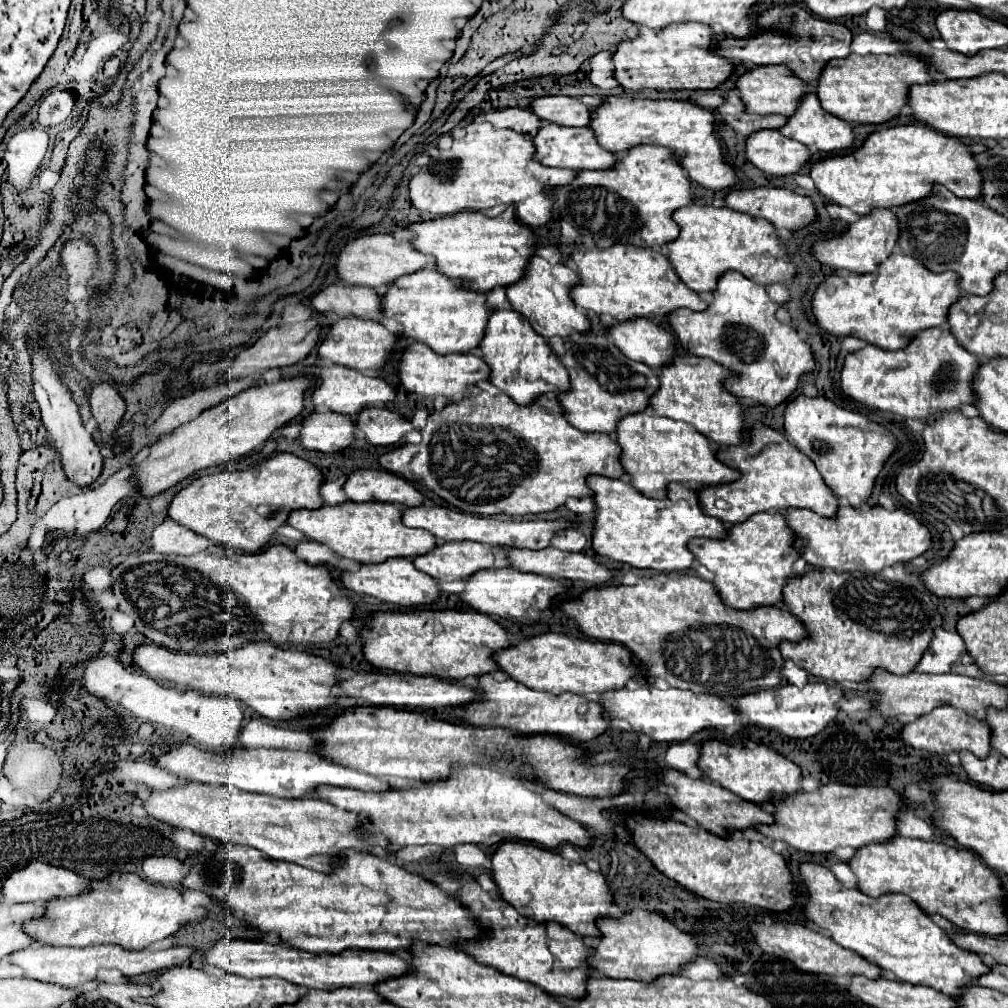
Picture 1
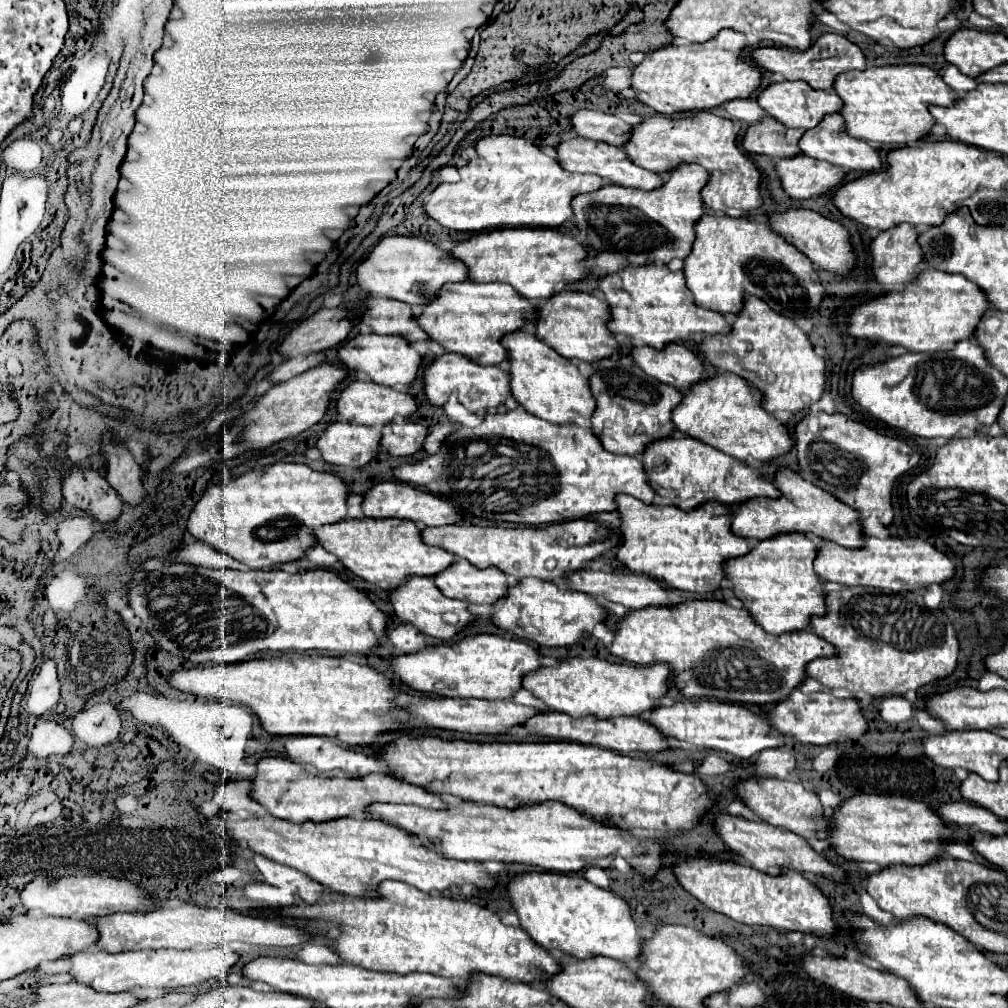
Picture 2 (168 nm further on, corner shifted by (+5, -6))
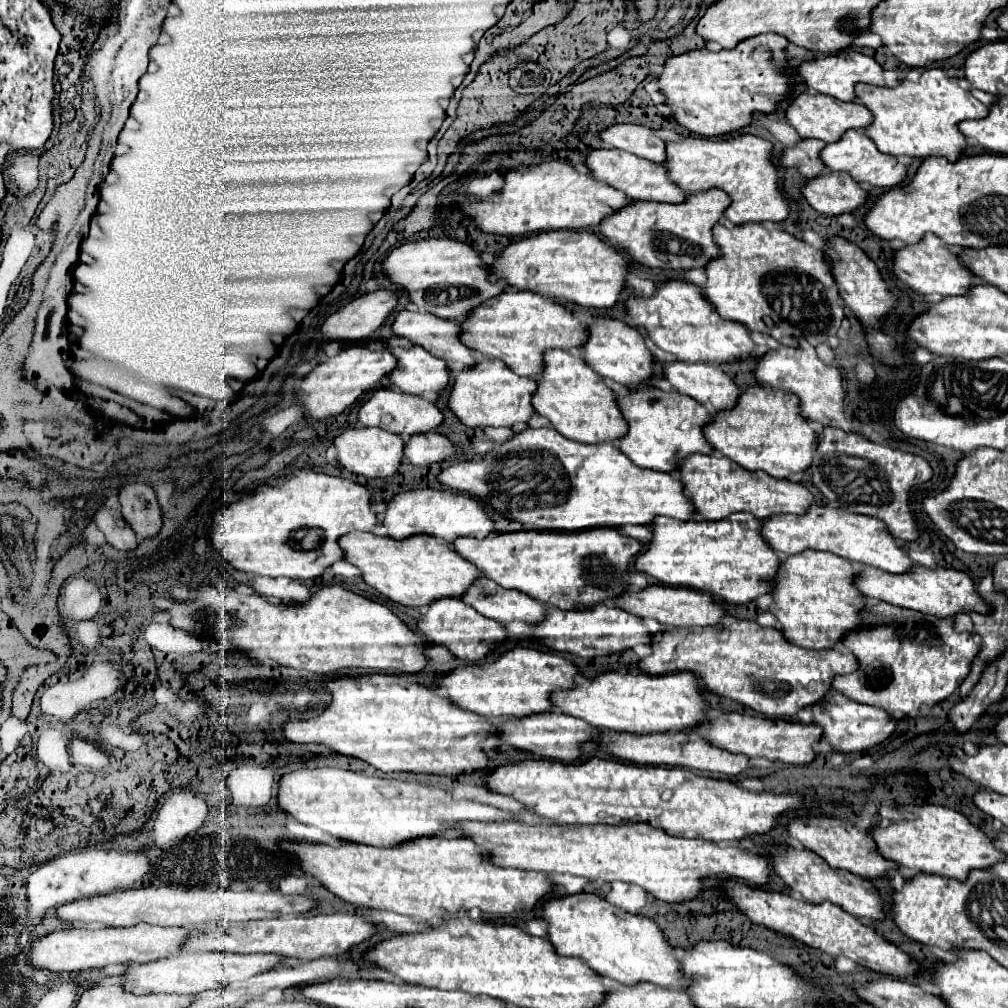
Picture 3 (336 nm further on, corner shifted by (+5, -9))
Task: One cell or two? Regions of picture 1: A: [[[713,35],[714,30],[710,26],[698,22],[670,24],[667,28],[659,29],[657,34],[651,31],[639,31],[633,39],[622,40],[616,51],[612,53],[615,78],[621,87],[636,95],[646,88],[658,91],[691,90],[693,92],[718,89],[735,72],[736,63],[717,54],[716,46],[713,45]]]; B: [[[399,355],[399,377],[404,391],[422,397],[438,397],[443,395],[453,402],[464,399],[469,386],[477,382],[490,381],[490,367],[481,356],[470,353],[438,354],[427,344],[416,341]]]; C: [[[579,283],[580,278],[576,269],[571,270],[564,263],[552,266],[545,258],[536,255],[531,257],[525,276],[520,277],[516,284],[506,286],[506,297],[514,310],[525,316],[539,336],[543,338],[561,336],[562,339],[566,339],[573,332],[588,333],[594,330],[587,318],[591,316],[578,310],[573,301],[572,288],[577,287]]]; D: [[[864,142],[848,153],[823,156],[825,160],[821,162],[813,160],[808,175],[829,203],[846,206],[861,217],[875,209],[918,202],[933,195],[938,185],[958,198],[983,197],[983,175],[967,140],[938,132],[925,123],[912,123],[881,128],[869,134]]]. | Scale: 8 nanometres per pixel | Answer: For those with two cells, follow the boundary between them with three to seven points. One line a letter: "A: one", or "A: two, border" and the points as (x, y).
A: one
B: one
C: one
D: one

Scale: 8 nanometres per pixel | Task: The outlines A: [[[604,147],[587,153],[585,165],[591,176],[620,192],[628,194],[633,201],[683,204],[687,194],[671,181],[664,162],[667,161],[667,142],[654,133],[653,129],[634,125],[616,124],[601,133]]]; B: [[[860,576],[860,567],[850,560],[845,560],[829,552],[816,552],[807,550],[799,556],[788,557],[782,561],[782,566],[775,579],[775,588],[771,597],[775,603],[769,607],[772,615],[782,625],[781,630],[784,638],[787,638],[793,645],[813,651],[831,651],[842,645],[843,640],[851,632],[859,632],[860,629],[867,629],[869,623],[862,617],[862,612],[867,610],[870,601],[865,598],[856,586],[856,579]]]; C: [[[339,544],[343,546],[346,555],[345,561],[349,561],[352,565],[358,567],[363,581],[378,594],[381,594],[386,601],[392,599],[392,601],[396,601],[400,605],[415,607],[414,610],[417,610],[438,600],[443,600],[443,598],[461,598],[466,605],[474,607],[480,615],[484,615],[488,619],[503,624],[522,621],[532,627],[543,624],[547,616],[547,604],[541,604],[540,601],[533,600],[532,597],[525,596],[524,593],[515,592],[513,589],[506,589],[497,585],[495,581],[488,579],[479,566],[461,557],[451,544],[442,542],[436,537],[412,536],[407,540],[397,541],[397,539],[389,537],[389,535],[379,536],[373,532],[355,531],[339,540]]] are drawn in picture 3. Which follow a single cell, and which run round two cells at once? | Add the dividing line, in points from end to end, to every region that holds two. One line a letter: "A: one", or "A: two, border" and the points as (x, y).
A: two, border (604, 147), (608, 146), (626, 150), (663, 164)
B: one
C: two, border (485, 575), (474, 583), (461, 598)

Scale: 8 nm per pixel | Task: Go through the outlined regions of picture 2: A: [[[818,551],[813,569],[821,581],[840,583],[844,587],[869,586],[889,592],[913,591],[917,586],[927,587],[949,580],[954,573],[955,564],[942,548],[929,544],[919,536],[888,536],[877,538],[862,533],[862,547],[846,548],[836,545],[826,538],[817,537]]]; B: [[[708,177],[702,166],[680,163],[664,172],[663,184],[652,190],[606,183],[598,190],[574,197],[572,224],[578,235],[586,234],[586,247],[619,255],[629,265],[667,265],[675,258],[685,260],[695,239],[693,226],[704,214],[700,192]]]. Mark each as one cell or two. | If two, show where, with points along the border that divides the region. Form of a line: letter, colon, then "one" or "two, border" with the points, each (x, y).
A: one
B: one

